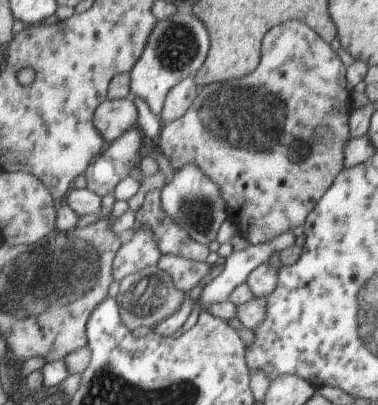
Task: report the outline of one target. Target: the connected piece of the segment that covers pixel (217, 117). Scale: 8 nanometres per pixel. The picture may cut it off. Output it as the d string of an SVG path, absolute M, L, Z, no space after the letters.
M288 21L284 25L271 27L270 31L263 37L261 43L261 61L260 65L250 75L235 79L233 81L223 82L210 86L200 87L194 103L188 108L188 111L177 120L168 122L160 131L160 153L166 157L174 171L182 169L188 163L196 163L200 171L220 187L220 195L226 202L227 219L236 226L239 231L239 237L245 239L251 245L266 243L276 239L278 235L293 232L296 227L305 223L308 214L316 205L319 199L328 191L333 179L340 173L344 167L345 146L349 140L348 119L352 111L352 87L346 81L347 66L342 63L336 51L326 43L314 29L308 27L304 21Z

